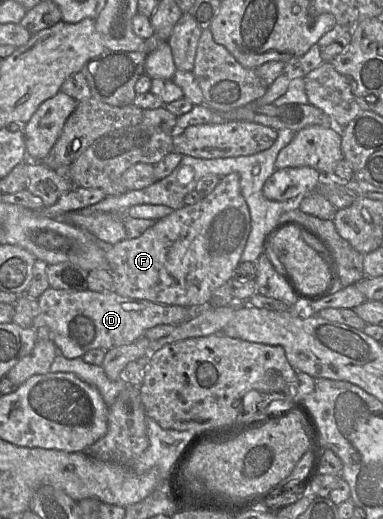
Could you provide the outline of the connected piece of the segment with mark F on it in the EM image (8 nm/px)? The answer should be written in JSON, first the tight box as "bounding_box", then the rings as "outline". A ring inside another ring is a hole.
{"bounding_box":[106,173,251,307],"outline":[[[230,173],[222,177],[215,189],[206,197],[200,199],[193,205],[185,205],[180,209],[174,210],[168,216],[156,221],[155,225],[148,228],[141,236],[134,239],[124,239],[114,245],[108,246],[106,259],[108,272],[113,280],[113,292],[128,298],[147,300],[163,305],[179,305],[183,307],[207,306],[213,291],[225,284],[234,275],[234,270],[241,262],[241,255],[246,246],[251,232],[251,218],[247,203],[242,196],[240,189],[240,177],[237,173]]]}

